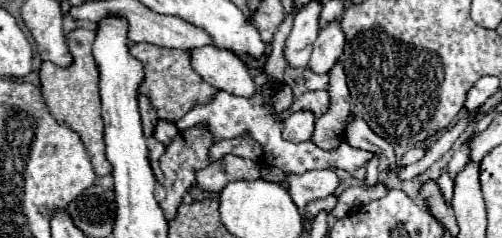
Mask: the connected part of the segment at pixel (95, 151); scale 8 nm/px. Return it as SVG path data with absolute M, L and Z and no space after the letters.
M74 29L68 35L68 47L74 57L72 65L62 69L54 63L42 63L40 67L40 81L42 81L42 95L44 101L52 113L52 117L58 123L68 125L72 131L76 131L92 159L92 167L96 177L104 177L112 173L112 165L108 163L104 155L104 123L100 117L100 95L98 95L98 71L96 61L92 59L92 43L96 33L90 29Z

